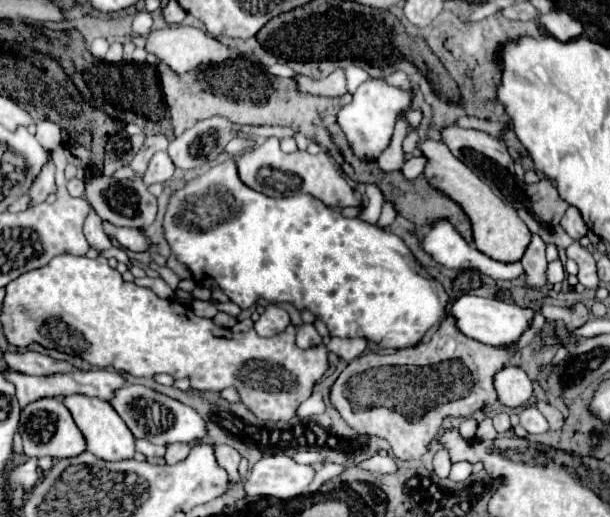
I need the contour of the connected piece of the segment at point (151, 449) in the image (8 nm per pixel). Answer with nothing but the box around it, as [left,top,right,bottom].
[136,440,166,458]

